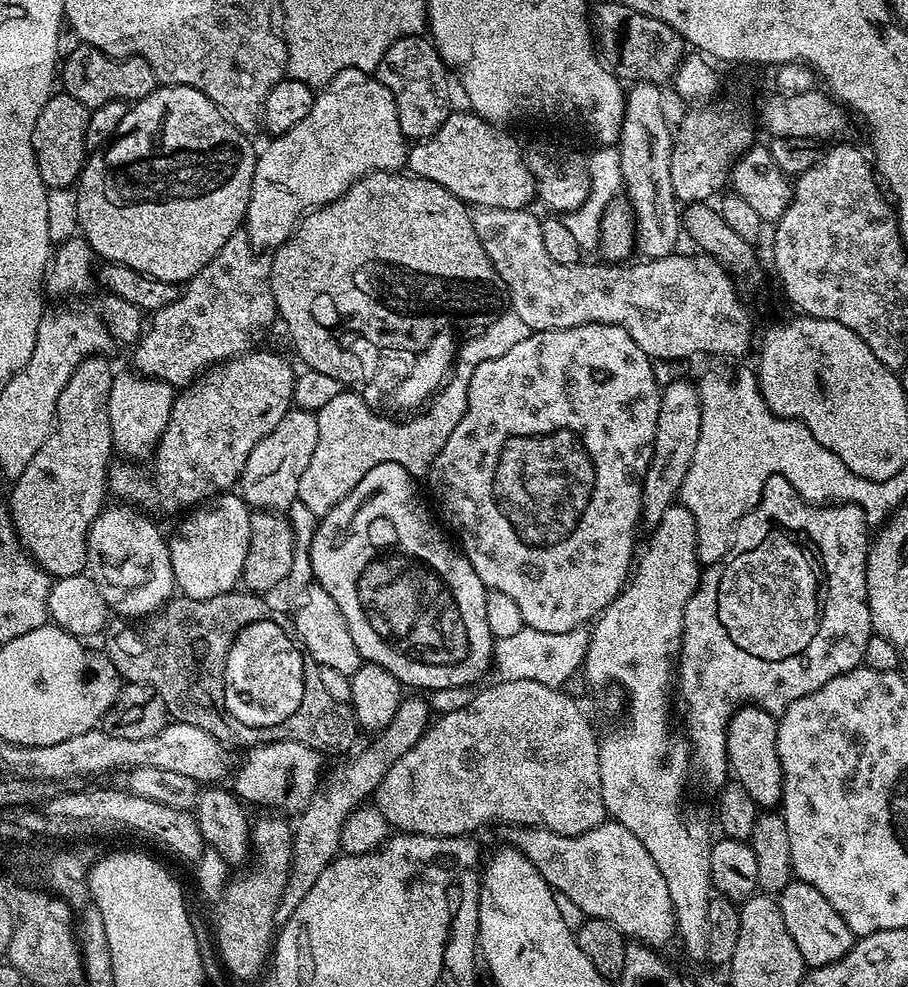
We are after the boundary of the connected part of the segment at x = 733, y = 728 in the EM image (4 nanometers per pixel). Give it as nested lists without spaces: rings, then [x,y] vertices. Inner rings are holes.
[[[745,704],[730,718],[726,734],[731,779],[741,783],[760,810],[772,810],[784,799],[782,762],[778,758],[778,720],[773,713]]]

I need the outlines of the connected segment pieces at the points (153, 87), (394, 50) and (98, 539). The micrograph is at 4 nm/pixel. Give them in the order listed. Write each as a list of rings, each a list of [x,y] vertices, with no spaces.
[[[83,42],[75,45],[72,53],[65,55],[62,67],[58,72],[58,80],[63,91],[69,92],[78,102],[93,110],[104,103],[122,100],[125,102],[143,102],[151,92],[157,91],[158,81],[150,62],[141,56],[117,58],[108,56],[102,50]]]
[[[427,35],[398,38],[398,42],[382,54],[382,62],[378,62],[374,75],[386,90],[390,90],[390,94],[394,94],[398,126],[402,126],[402,134],[409,141],[430,138],[454,111],[452,92],[448,89],[450,69],[444,65],[444,59]]]
[[[116,502],[113,503],[113,505],[113,508],[112,505],[105,507],[104,511],[101,512],[100,517],[92,523],[90,530],[88,531],[88,566],[86,573],[87,576],[93,580],[95,586],[98,586],[99,593],[102,594],[102,598],[105,599],[109,609],[111,609],[115,615],[117,612],[117,614],[120,616],[144,616],[140,618],[148,618],[159,612],[160,609],[163,608],[169,600],[173,599],[174,596],[176,580],[174,576],[174,570],[171,568],[171,550],[169,548],[169,541],[166,539],[166,536],[163,536],[163,534],[160,533],[159,526],[156,525],[150,517],[143,516],[143,514],[140,513],[138,509],[136,509],[139,507],[133,506],[128,502]]]

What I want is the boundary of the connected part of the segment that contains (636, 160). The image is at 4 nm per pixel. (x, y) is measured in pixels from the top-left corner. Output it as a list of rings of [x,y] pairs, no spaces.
[[[633,83],[625,93],[623,126],[618,151],[622,166],[623,191],[634,212],[634,224],[662,226],[662,218],[674,218],[674,204],[670,177],[673,153],[673,129],[664,116],[661,87],[652,83]]]

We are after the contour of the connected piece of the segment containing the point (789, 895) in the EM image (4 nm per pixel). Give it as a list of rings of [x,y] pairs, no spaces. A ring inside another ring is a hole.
[[[793,878],[786,890],[778,894],[778,901],[786,929],[791,938],[794,938],[794,943],[809,969],[838,962],[852,948],[854,937],[850,926],[846,926],[842,914],[838,914],[838,910],[834,910],[834,906],[830,906],[830,902],[826,902],[826,898],[822,898],[822,894],[814,890],[814,886]]]

